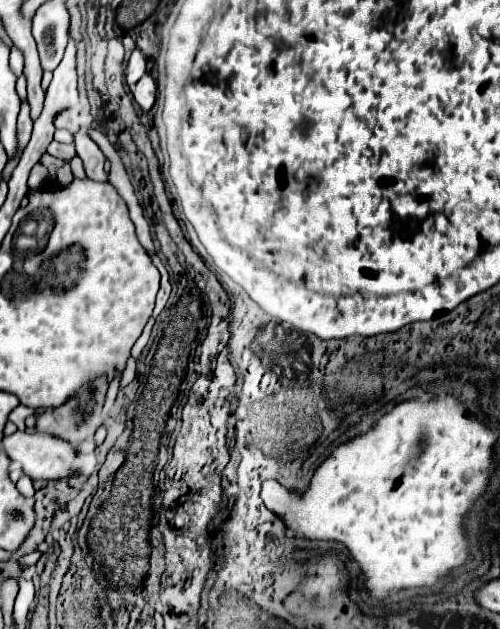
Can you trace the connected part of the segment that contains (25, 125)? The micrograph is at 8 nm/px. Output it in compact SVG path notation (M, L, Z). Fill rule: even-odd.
M27 99L21 101L21 111L19 111L19 121L17 121L17 137L19 137L19 147L23 149L29 143L31 131L33 131L33 119L29 115L29 103Z

